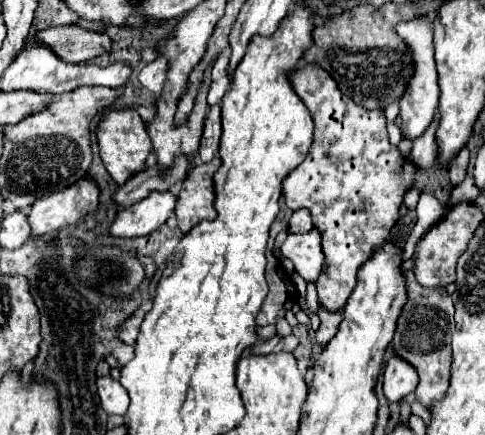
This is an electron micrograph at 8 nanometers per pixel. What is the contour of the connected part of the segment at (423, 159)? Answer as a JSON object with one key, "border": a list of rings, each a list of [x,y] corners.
{"border":[[[439,114],[433,118],[431,126],[423,132],[423,138],[415,138],[413,150],[411,150],[411,160],[415,162],[417,168],[429,168],[435,158],[437,158],[437,142],[435,142],[435,132],[439,124]]]}

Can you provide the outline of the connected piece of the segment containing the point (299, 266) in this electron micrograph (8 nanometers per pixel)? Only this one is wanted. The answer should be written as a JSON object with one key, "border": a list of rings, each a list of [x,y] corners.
{"border":[[[317,230],[305,234],[289,234],[281,246],[281,254],[293,262],[295,270],[307,282],[315,282],[319,278],[323,270],[323,252]]]}

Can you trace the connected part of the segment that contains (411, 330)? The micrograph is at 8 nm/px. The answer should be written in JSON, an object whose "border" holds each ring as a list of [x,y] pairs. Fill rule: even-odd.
{"border":[[[407,262],[407,270],[403,270],[407,284],[407,302],[397,318],[397,330],[391,340],[393,354],[409,362],[417,374],[419,384],[415,388],[415,398],[429,406],[433,400],[441,400],[449,388],[449,368],[451,368],[451,336],[455,332],[453,320],[453,302],[451,296],[443,288],[423,288],[415,280],[411,264]]]}

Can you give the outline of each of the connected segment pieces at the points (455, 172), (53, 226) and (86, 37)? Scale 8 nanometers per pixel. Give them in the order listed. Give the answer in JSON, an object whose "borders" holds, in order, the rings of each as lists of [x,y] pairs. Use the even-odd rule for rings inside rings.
{"borders":[[[[461,148],[457,152],[457,156],[449,162],[449,180],[451,180],[453,186],[457,186],[465,178],[467,166],[469,166],[469,150]]],[[[79,180],[67,190],[55,192],[47,198],[33,202],[27,222],[33,236],[41,236],[59,230],[69,224],[77,224],[85,214],[93,212],[99,204],[99,188],[91,180]]],[[[57,26],[57,28],[45,28],[33,36],[29,36],[29,42],[43,42],[45,46],[51,46],[63,62],[81,64],[87,60],[93,60],[105,52],[111,50],[111,38],[107,34],[83,30],[79,26]]]]}

